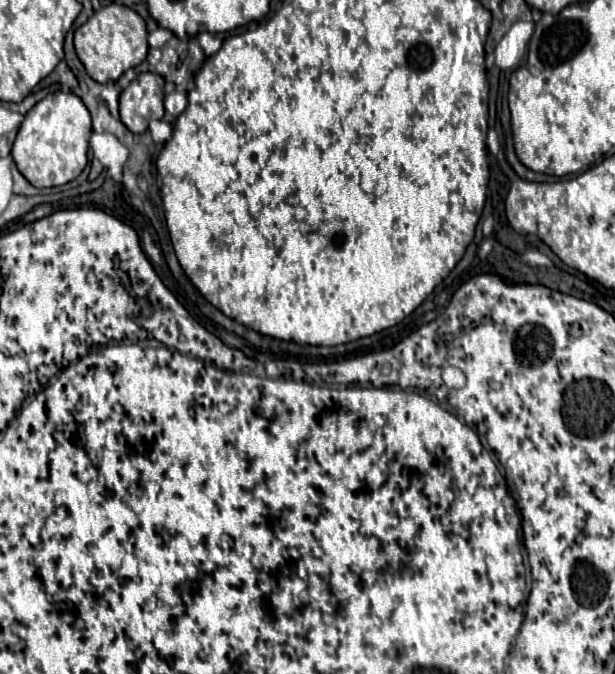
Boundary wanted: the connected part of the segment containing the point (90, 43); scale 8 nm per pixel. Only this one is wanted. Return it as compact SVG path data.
M108 4L94 12L86 24L74 32L74 46L88 76L100 84L118 80L126 70L144 62L148 52L146 22L128 6Z

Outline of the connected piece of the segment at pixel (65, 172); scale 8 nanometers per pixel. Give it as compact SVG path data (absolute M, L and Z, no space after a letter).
M72 92L48 94L34 104L18 130L12 146L12 158L22 176L36 188L62 186L74 180L88 164L88 138L92 134L90 112Z

